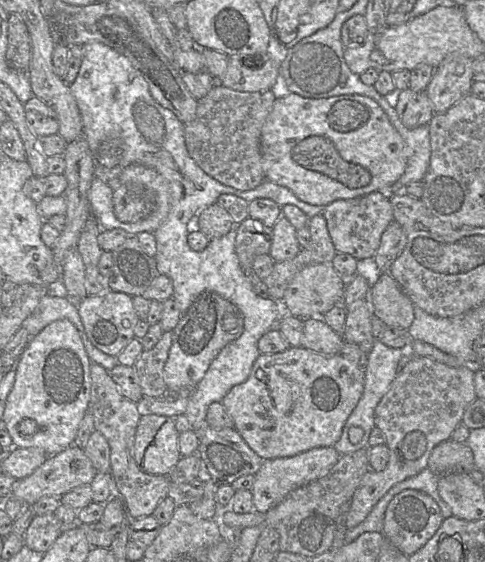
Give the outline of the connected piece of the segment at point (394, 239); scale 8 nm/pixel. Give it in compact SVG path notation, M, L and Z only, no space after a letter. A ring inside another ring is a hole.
M393 220L382 234L380 245L374 255L375 262L381 272L390 270L406 243L407 237L402 226Z

